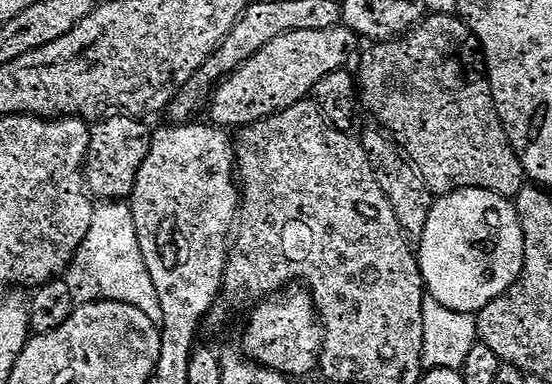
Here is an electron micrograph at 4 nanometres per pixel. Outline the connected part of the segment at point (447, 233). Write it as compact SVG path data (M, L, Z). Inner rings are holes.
M431 211L424 235L417 241L419 270L423 276L423 283L430 300L451 309L455 313L472 313L477 315L487 306L487 299L489 297L498 302L499 298L504 297L515 286L516 281L520 278L517 275L517 261L513 261L515 265L509 265L509 261L507 261L507 273L505 273L505 261L503 261L503 257L495 257L493 259L493 255L485 255L489 259L481 259L483 257L481 251L479 249L475 249L475 251L471 249L469 239L465 237L467 231L461 231L463 229L461 223L459 223L457 229L451 227L451 225L453 223L451 223L451 215L449 213L445 213L445 211L443 213Z

